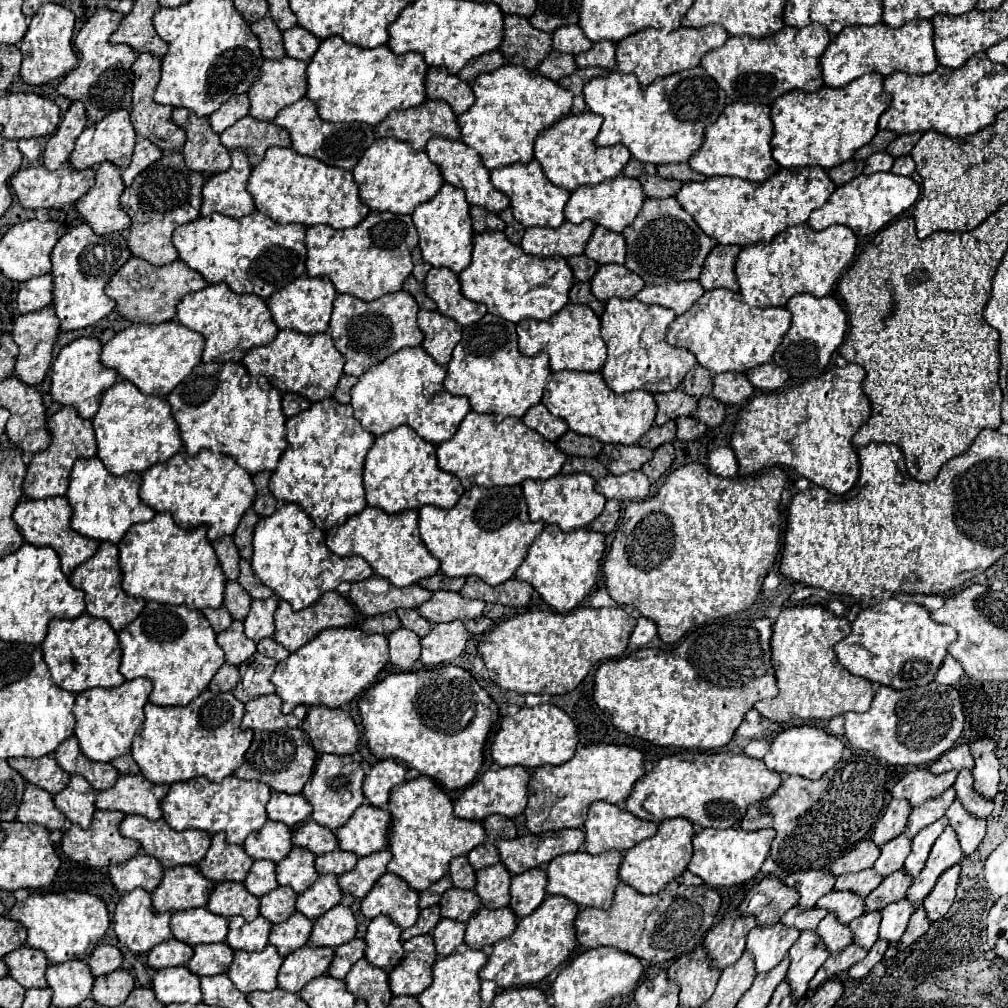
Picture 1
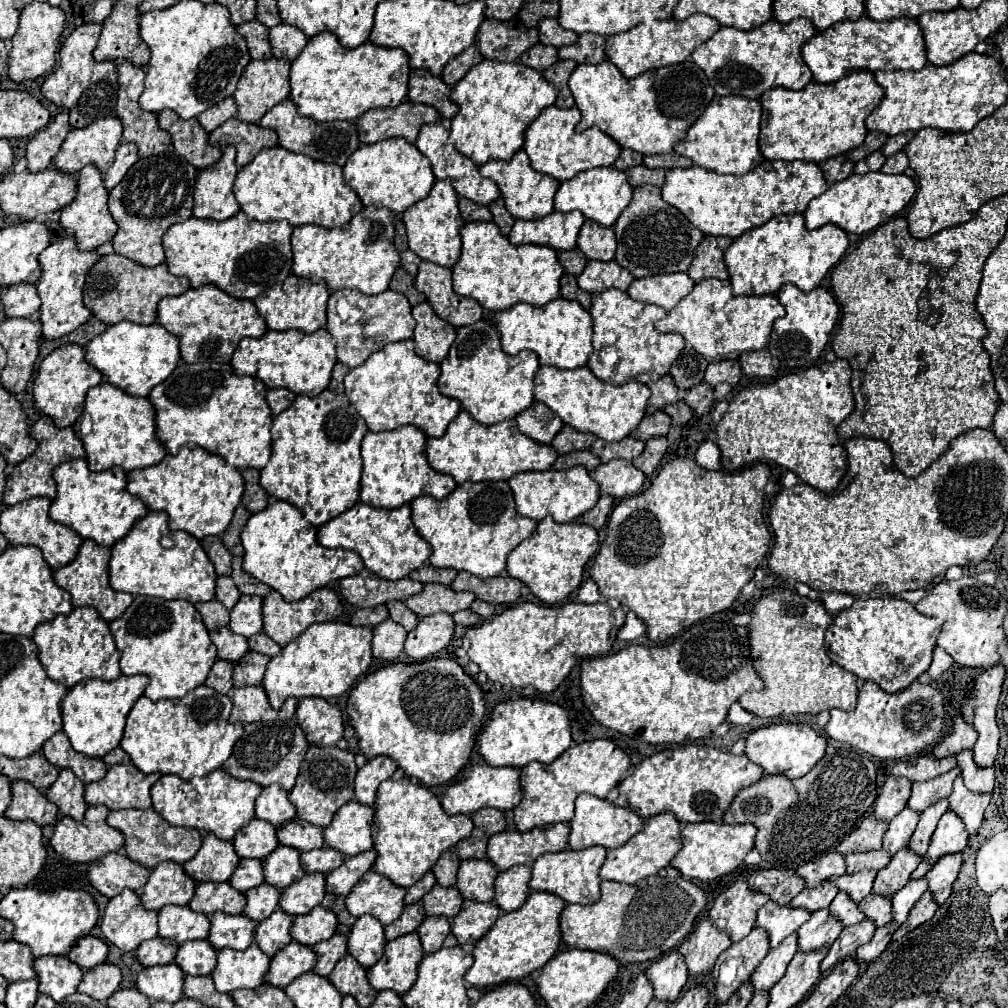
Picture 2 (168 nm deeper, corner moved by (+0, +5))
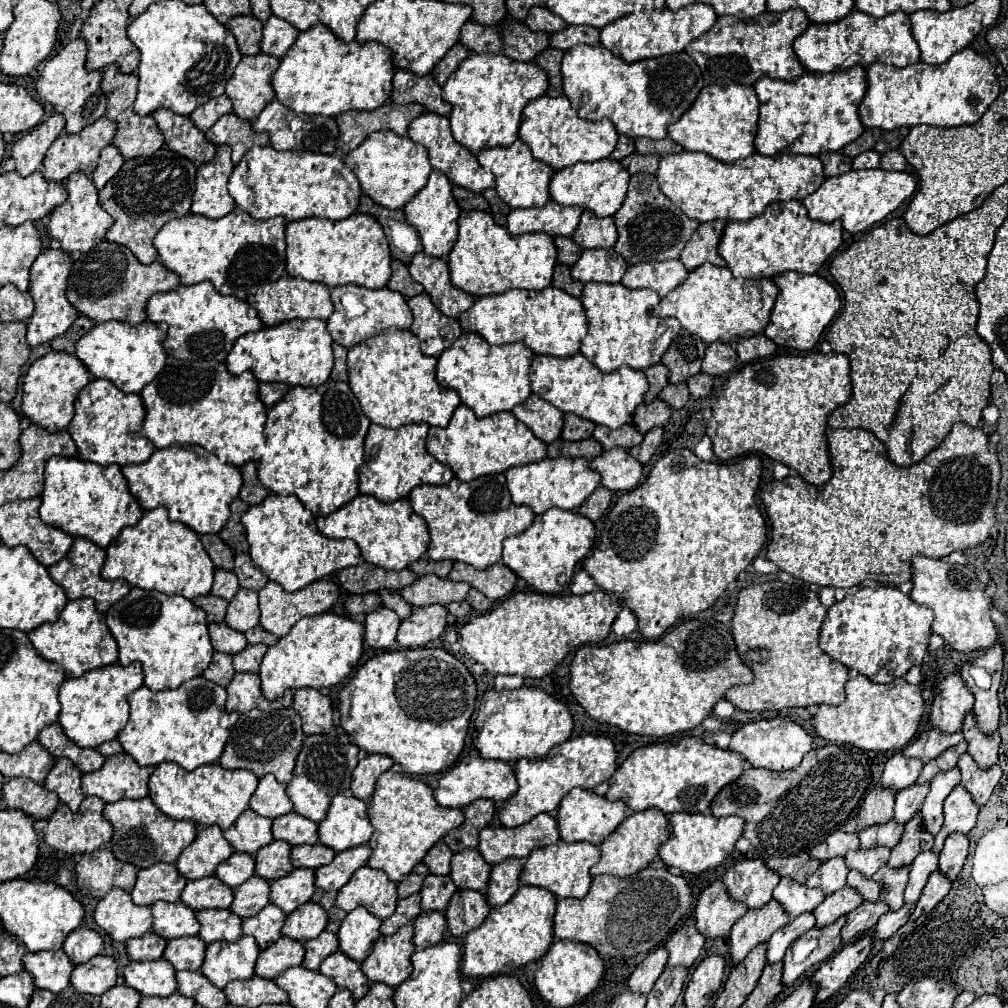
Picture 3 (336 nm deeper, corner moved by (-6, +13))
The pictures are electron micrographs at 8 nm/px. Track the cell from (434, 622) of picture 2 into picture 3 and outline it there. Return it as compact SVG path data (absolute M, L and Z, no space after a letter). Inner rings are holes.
M432 604L424 608L414 608L408 620L402 620L398 628L398 644L402 648L420 648L426 646L430 640L436 640L446 630L448 610L446 606Z

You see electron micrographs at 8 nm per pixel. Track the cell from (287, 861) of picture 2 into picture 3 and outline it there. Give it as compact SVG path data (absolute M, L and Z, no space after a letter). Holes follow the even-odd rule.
M274 840L268 846L260 848L256 852L256 874L266 880L278 880L290 874L294 870L294 866L290 866L290 852L292 846L282 840Z

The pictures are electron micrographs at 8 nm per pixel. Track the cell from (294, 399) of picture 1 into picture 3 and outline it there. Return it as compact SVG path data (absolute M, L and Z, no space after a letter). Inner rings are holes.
M272 382L272 384L260 384L260 396L264 400L264 404L270 408L274 406L278 400L282 400L282 396L288 392L290 386L282 384L282 382Z

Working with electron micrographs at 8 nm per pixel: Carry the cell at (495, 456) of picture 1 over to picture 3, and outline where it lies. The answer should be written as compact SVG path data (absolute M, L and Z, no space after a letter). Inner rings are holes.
M460 404L450 418L448 428L430 428L428 452L442 464L448 464L458 480L476 480L486 474L500 474L512 466L538 462L546 458L548 446L542 444L512 412L498 412L486 418L476 418L472 408Z

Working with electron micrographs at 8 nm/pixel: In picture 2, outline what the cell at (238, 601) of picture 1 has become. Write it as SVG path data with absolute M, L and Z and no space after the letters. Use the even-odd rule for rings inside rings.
M220 576L216 580L216 600L220 600L228 610L236 606L236 600L240 600L240 592L230 576Z

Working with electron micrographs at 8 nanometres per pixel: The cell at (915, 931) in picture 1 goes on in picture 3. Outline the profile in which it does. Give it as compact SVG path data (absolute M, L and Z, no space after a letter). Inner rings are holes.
M938 870L932 872L930 878L928 878L928 884L924 886L922 896L920 896L918 904L916 904L916 910L920 910L920 912L932 912L934 906L948 894L950 886L952 884L946 880L946 876L942 876Z

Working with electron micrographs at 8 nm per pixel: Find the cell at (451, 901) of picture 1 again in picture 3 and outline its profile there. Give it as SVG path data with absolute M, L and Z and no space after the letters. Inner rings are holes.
M430 874L420 890L422 896L422 910L438 910L444 912L444 908L450 904L452 896L456 892L454 882L450 876L434 876Z

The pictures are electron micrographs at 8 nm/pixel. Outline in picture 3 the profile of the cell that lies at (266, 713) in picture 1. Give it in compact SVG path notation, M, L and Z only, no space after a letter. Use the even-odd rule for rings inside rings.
M250 672L234 674L234 678L226 690L228 690L226 708L230 712L248 712L250 708L260 708L260 710L272 708L272 702L268 702L262 696L258 674L250 674Z

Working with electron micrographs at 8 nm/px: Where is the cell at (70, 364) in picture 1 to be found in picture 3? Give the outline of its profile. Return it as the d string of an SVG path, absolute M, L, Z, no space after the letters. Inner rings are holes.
M48 352L46 356L38 358L30 366L30 370L24 378L24 398L22 398L24 416L30 418L32 424L48 428L50 432L68 428L68 424L74 416L74 402L76 402L80 390L88 382L90 382L90 372L86 372L86 366L74 354Z

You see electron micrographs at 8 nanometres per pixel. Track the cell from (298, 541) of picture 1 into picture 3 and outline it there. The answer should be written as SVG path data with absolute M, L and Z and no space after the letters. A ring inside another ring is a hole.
M268 494L262 504L250 506L242 516L246 538L250 544L252 562L274 582L282 584L286 592L300 590L310 582L330 576L346 566L360 562L360 548L352 540L332 540L318 532L314 516L302 506L296 496Z

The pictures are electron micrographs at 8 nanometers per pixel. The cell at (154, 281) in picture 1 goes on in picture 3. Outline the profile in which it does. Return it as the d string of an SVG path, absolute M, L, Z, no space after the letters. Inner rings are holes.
M102 240L90 252L74 256L66 294L76 310L90 316L94 322L124 320L130 324L140 324L146 320L148 298L156 292L170 292L178 288L178 284L178 274L166 270L162 262L142 264L126 246Z

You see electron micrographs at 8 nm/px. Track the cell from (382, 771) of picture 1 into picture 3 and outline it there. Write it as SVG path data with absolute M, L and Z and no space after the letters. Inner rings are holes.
M368 754L358 762L352 774L352 792L360 800L368 800L374 794L374 786L380 774L390 770L394 766L394 760L382 754Z

